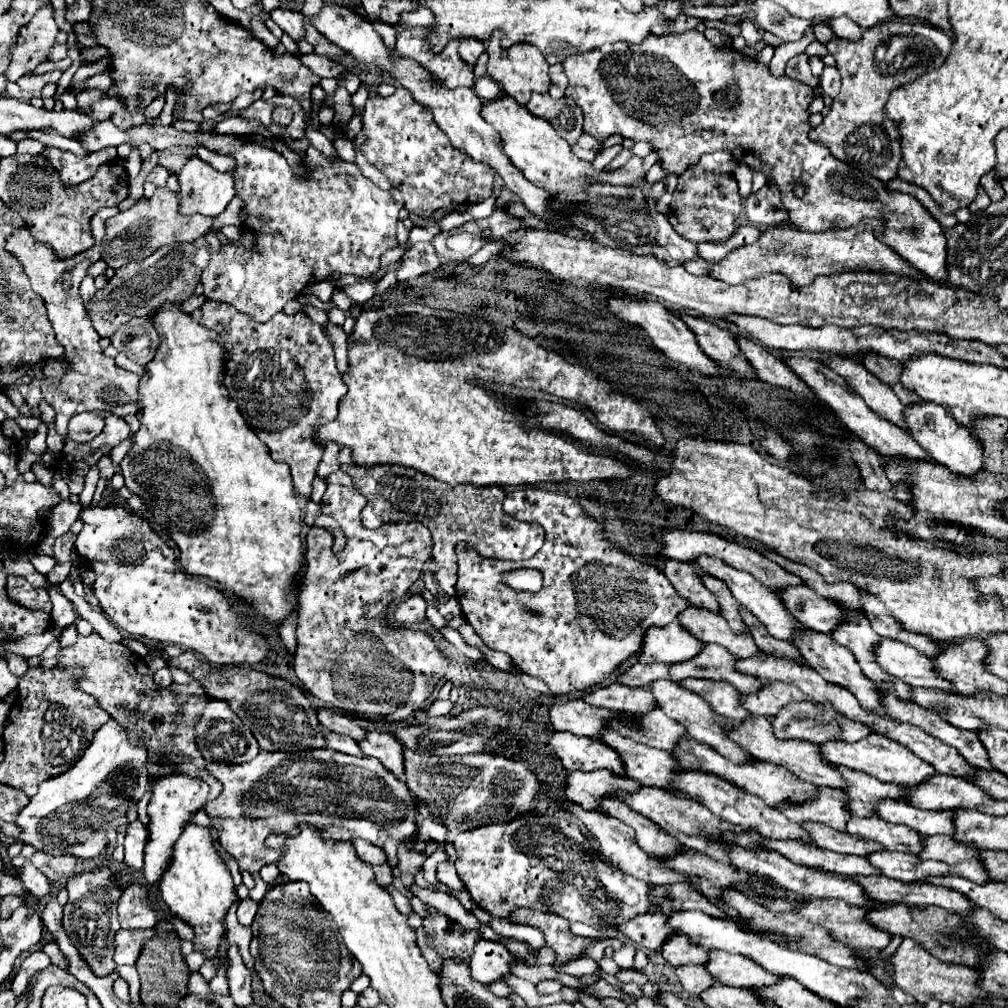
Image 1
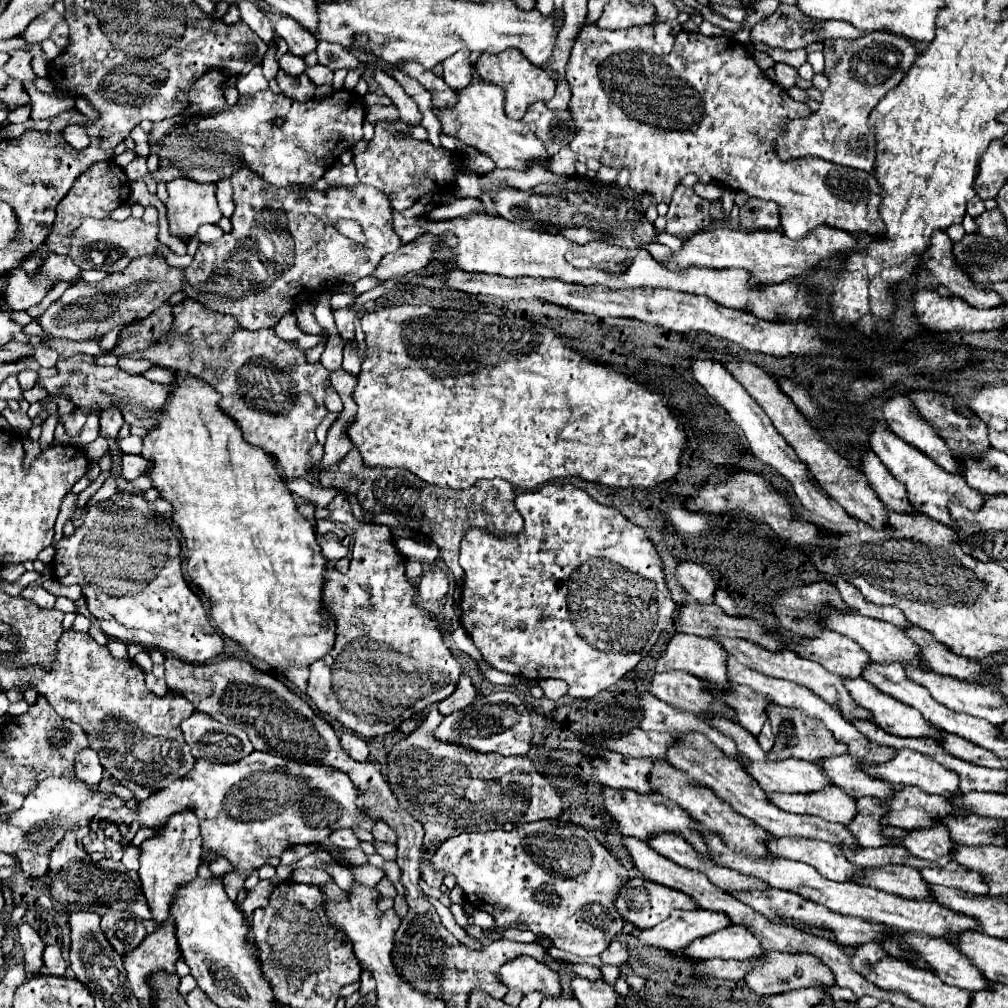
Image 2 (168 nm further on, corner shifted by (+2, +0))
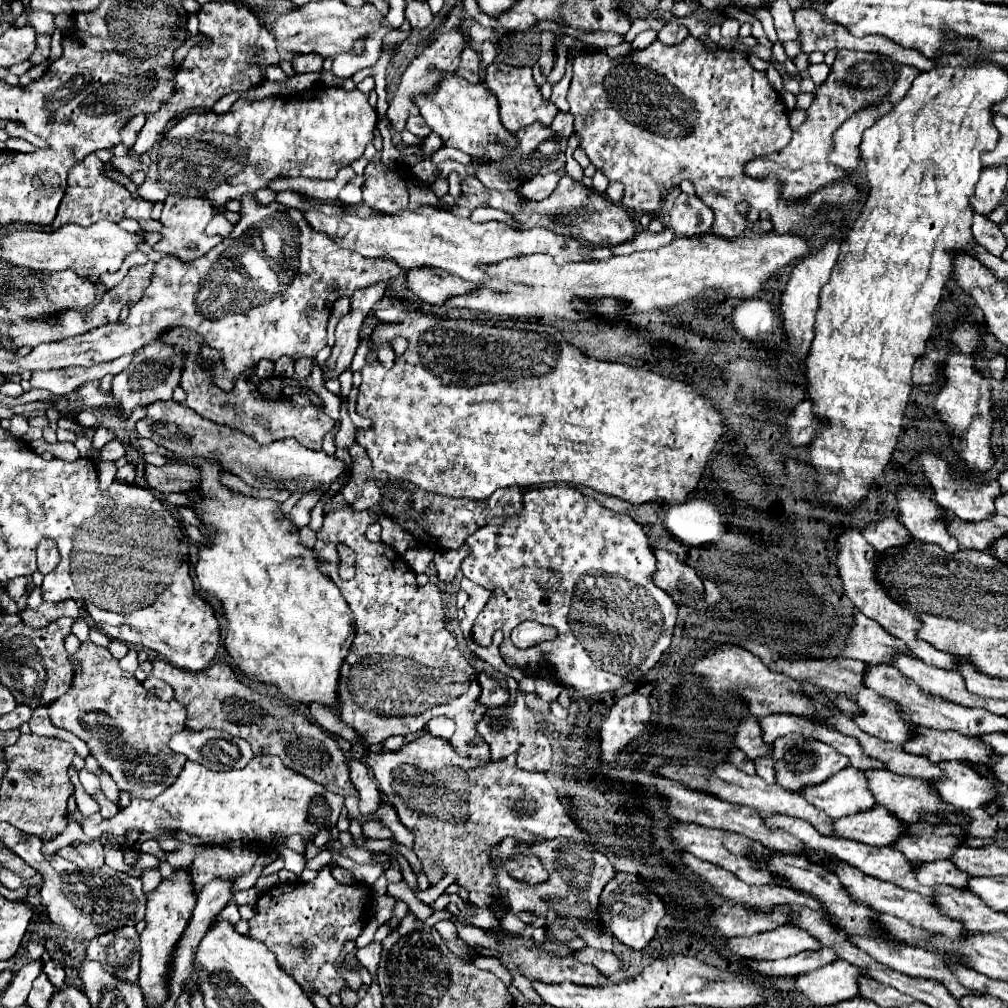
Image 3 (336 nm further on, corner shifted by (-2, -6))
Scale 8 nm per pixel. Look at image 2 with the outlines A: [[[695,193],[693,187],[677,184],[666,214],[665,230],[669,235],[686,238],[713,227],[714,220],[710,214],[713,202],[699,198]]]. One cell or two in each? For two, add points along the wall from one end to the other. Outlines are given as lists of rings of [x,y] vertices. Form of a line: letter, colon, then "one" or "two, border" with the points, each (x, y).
A: one

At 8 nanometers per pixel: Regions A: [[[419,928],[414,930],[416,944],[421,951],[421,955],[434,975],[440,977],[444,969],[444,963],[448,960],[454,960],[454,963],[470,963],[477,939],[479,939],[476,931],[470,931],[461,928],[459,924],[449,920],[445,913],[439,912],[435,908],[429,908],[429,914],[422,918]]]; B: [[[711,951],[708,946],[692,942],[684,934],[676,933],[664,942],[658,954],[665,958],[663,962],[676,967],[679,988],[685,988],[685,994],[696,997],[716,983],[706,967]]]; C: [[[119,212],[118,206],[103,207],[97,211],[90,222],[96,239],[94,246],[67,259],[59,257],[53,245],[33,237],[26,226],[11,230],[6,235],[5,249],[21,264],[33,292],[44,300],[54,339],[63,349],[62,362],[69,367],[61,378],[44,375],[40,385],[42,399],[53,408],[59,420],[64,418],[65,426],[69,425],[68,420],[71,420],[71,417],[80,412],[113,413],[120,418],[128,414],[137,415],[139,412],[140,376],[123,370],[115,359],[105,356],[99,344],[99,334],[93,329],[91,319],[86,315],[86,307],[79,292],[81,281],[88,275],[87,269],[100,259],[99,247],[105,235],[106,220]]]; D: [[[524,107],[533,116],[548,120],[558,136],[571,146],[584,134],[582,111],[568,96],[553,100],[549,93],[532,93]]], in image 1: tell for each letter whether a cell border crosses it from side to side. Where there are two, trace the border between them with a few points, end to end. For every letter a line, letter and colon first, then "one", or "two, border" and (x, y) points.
A: one
B: two, border (705, 965), (683, 964), (675, 966)
C: one
D: one

